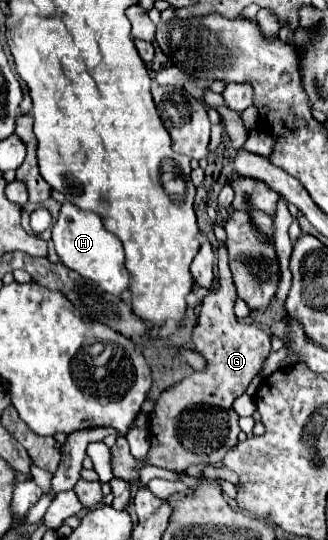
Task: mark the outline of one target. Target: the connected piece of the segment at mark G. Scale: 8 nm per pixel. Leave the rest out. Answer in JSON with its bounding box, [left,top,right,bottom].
[112,241,270,487]

